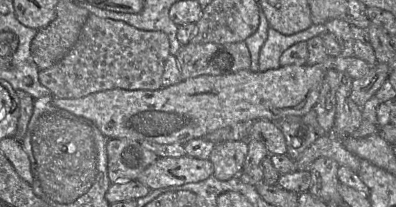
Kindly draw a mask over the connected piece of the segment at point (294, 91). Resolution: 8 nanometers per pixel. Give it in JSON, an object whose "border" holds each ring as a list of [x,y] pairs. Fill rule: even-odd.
{"border":[[[328,57],[321,63],[309,65],[286,65],[264,72],[241,70],[226,75],[201,75],[182,80],[178,84],[158,90],[110,89],[89,94],[81,98],[54,98],[53,105],[78,118],[92,122],[108,139],[130,139],[137,142],[152,141],[159,144],[185,145],[193,139],[243,121],[265,119],[279,122],[287,117],[302,117],[316,105],[322,81],[326,72],[335,69],[346,73],[352,79],[364,76],[371,65],[362,59],[352,57]]]}

